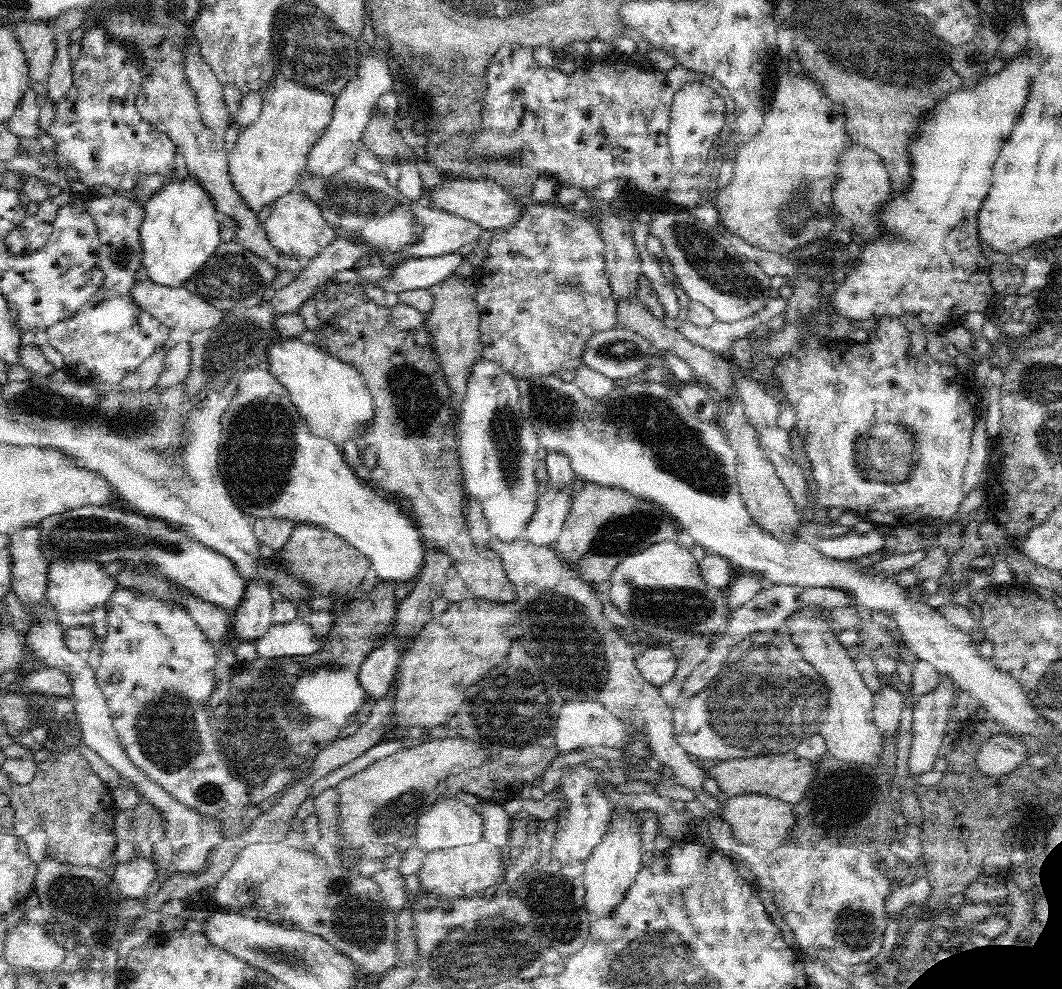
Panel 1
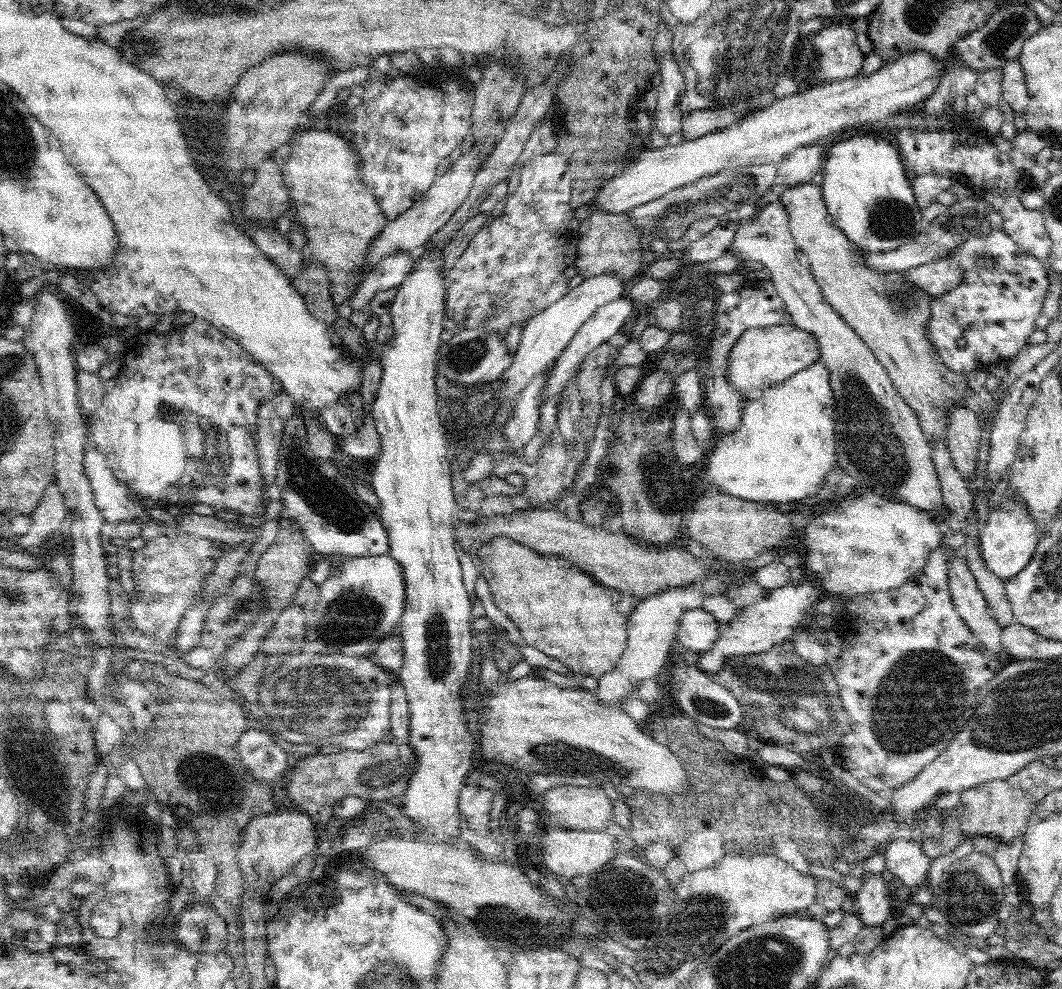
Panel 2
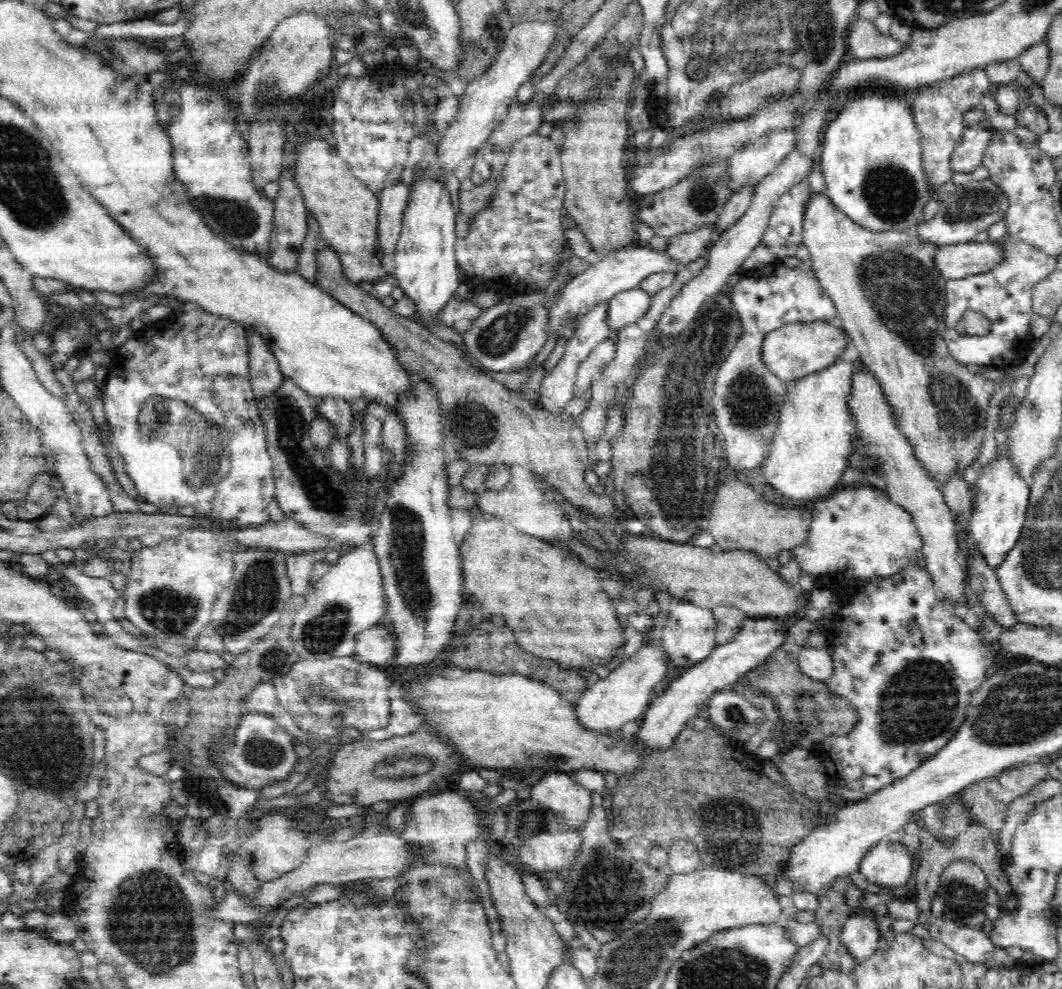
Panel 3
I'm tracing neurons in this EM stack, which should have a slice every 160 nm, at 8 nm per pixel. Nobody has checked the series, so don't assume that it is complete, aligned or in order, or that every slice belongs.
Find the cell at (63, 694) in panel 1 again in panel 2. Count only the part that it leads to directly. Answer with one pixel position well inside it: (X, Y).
(969, 601)

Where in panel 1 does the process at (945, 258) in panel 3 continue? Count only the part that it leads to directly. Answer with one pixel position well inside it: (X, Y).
(177, 308)

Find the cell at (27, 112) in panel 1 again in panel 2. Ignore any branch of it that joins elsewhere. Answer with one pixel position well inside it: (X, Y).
(1014, 90)

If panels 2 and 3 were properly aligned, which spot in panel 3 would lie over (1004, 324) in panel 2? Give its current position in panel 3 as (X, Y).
(1004, 321)

